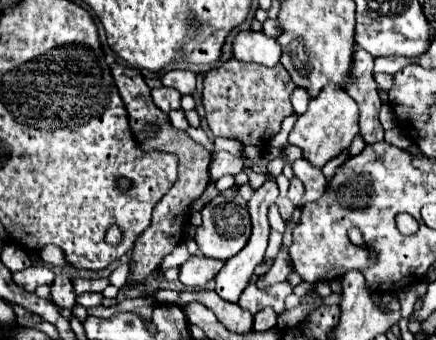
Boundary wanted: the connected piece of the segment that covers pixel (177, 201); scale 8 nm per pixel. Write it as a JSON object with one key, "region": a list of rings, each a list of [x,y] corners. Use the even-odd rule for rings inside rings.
{"region":[[[112,64],[112,76],[114,76],[114,84],[118,86],[118,92],[126,104],[128,110],[128,118],[130,118],[130,128],[136,134],[142,150],[164,150],[164,152],[174,152],[180,162],[178,162],[178,180],[176,184],[170,188],[170,192],[156,204],[154,214],[152,214],[152,222],[146,228],[146,232],[142,232],[142,236],[136,240],[134,250],[132,250],[132,264],[130,264],[130,278],[128,284],[142,284],[146,280],[146,276],[160,266],[162,258],[166,254],[172,252],[172,248],[184,240],[184,232],[186,232],[186,224],[190,220],[190,212],[188,206],[194,198],[198,198],[206,184],[210,182],[208,178],[208,166],[212,160],[212,154],[198,142],[194,142],[184,130],[178,130],[170,124],[168,114],[158,112],[158,108],[154,108],[154,102],[150,100],[150,88],[146,86],[142,74],[138,68],[126,66],[126,64]]]}

